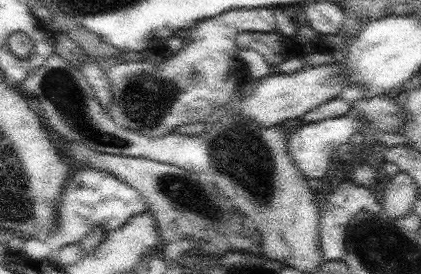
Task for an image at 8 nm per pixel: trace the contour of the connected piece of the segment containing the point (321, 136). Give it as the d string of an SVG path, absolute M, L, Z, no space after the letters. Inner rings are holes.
M352 109L348 115L342 117L331 117L330 119L316 123L308 123L300 127L296 133L288 134L288 155L294 159L296 167L304 175L306 181L321 179L329 171L328 165L334 162L335 154L340 145L346 144L355 133L360 133L364 129L365 123L360 114Z

